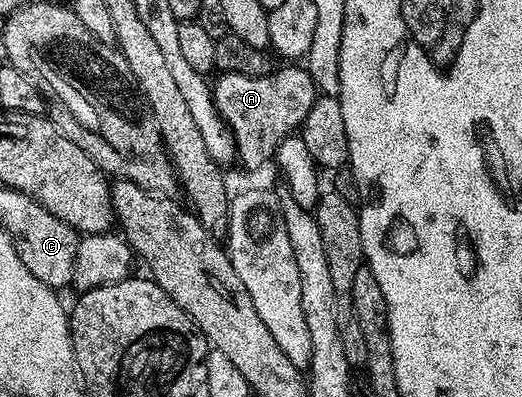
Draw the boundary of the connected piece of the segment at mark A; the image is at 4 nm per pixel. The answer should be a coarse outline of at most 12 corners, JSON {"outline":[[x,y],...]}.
{"outline":[[305,65],[219,73],[237,161],[260,169],[320,96]]}

